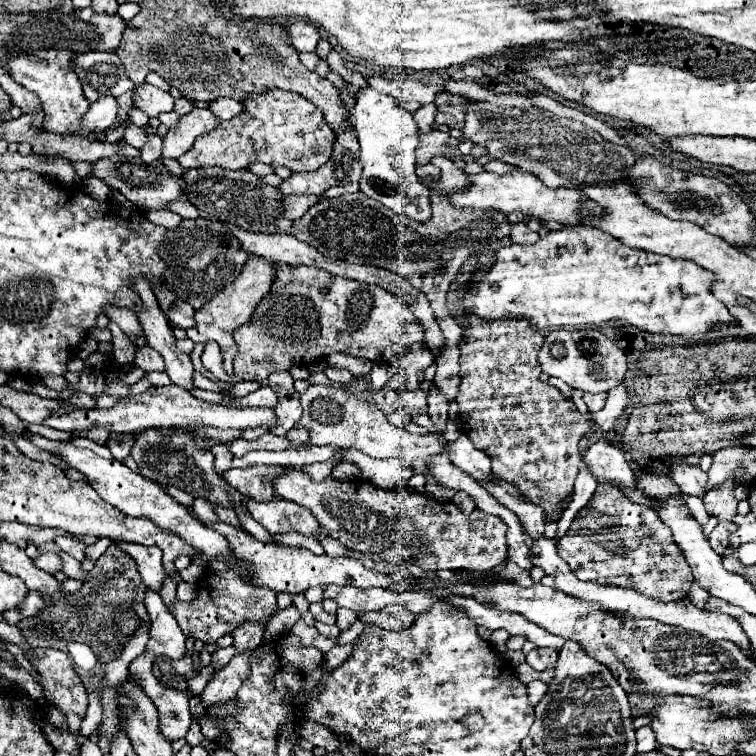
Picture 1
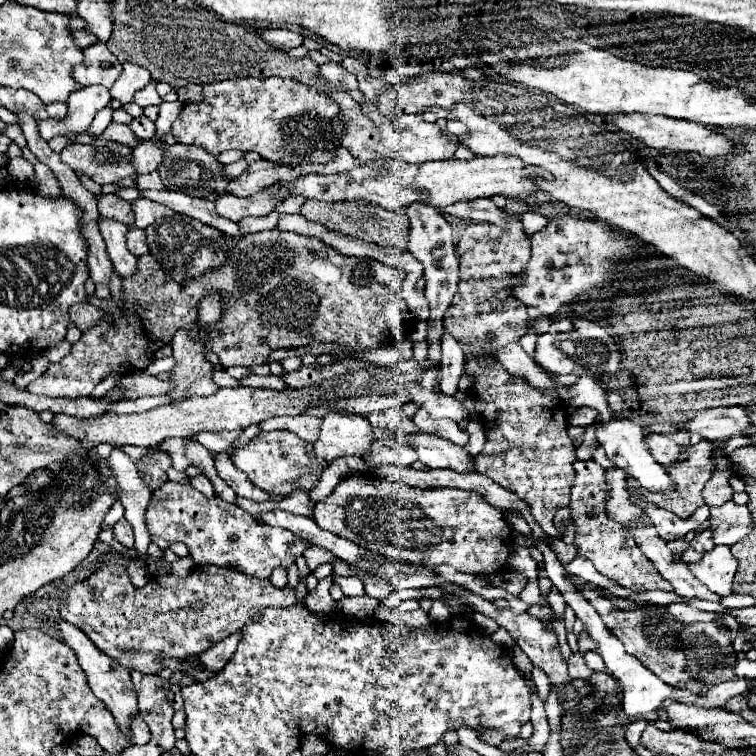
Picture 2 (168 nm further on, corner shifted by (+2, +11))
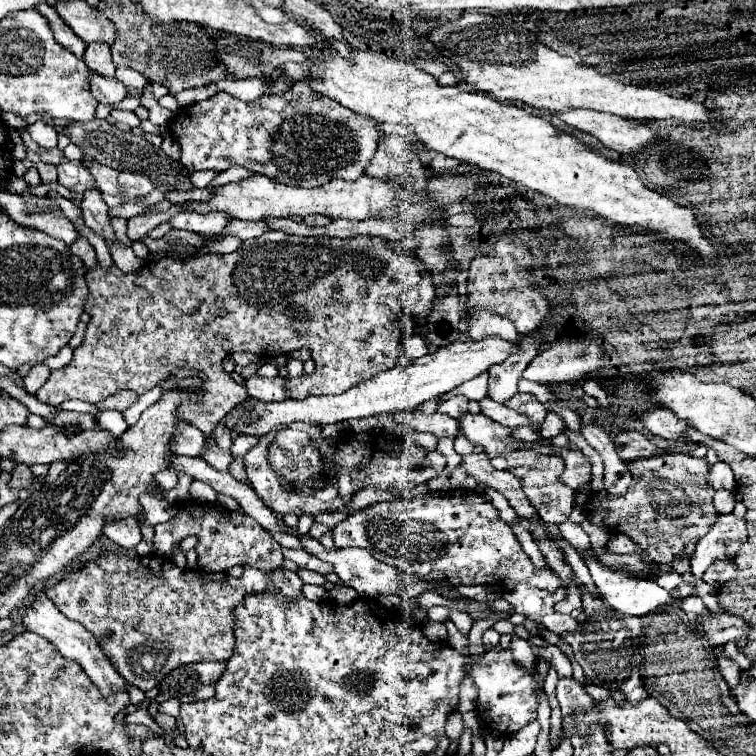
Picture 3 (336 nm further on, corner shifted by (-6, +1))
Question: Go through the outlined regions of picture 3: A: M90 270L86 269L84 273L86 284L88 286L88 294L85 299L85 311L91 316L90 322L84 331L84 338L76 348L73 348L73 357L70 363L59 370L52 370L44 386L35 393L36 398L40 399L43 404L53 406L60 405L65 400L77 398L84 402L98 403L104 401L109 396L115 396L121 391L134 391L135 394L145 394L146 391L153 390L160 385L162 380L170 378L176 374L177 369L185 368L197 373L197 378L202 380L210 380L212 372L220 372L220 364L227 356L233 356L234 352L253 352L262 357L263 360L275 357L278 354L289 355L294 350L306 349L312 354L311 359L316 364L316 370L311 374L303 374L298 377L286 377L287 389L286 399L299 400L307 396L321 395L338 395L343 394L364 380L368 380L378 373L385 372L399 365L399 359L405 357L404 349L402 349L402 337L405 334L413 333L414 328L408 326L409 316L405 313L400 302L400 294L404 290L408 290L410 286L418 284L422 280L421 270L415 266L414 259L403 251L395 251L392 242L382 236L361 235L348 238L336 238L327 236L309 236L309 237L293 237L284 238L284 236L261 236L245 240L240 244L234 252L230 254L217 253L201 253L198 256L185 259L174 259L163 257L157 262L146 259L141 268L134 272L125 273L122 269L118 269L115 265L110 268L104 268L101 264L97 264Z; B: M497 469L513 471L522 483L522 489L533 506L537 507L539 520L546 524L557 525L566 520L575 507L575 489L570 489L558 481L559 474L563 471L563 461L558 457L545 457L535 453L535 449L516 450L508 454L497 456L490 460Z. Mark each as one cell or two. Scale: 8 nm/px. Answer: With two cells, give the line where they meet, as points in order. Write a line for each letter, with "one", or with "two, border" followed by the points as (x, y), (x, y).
A: one
B: one

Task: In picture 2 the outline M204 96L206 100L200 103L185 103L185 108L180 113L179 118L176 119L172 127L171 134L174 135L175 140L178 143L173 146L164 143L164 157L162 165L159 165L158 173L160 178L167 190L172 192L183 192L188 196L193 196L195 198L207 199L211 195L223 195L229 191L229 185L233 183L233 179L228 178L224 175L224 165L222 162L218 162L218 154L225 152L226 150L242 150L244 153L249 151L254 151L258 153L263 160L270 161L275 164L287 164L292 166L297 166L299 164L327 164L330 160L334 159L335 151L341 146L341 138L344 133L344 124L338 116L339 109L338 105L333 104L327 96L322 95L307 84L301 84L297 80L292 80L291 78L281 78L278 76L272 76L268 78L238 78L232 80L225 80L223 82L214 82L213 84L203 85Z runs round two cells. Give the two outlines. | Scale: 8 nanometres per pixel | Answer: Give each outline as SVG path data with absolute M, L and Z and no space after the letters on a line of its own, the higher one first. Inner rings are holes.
M278 76L268 78L238 78L203 85L203 92L204 96L206 96L206 100L200 103L185 103L184 110L182 110L179 118L177 118L176 122L174 122L171 134L174 135L174 138L176 138L175 140L177 140L179 144L199 146L199 148L206 149L206 151L214 154L216 157L218 157L218 154L221 152L231 149L242 150L244 153L254 151L258 153L263 160L270 161L275 164L281 163L292 166L297 166L299 164L327 164L330 160L334 159L335 151L341 146L344 124L338 116L338 105L333 104L330 99L327 99L327 96L317 92L317 89L314 89L307 84L301 84L297 80L292 80L291 78L281 78Z
M164 143L164 157L158 173L167 190L183 192L188 196L207 199L211 195L223 195L229 191L233 179L224 175L224 165L218 162L214 154L199 146L176 143L173 146Z

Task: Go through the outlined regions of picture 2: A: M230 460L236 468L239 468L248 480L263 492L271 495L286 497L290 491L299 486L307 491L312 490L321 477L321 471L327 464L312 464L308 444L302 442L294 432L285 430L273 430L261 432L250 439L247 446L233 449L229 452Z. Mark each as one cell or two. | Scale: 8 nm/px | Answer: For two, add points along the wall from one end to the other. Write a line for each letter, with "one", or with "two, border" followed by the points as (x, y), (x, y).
A: one

